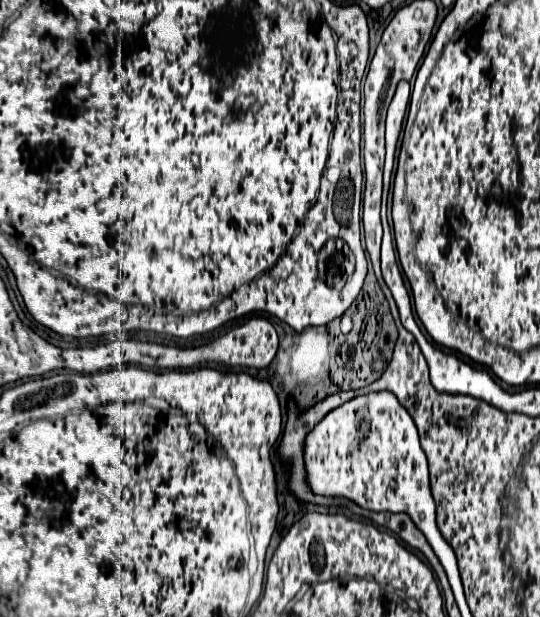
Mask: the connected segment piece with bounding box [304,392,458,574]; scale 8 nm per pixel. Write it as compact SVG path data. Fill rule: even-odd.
M372 392L366 396L358 396L350 402L344 402L336 410L328 412L326 418L306 436L304 446L304 460L306 460L306 472L308 472L308 484L316 494L324 496L346 496L354 500L358 506L374 512L406 512L412 522L422 530L430 546L434 548L436 556L440 558L444 570L448 574L454 574L458 570L456 554L452 546L444 540L436 526L436 504L430 492L430 480L428 480L428 462L426 454L420 448L418 442L418 430L412 424L410 414L398 404L396 396L392 392Z

